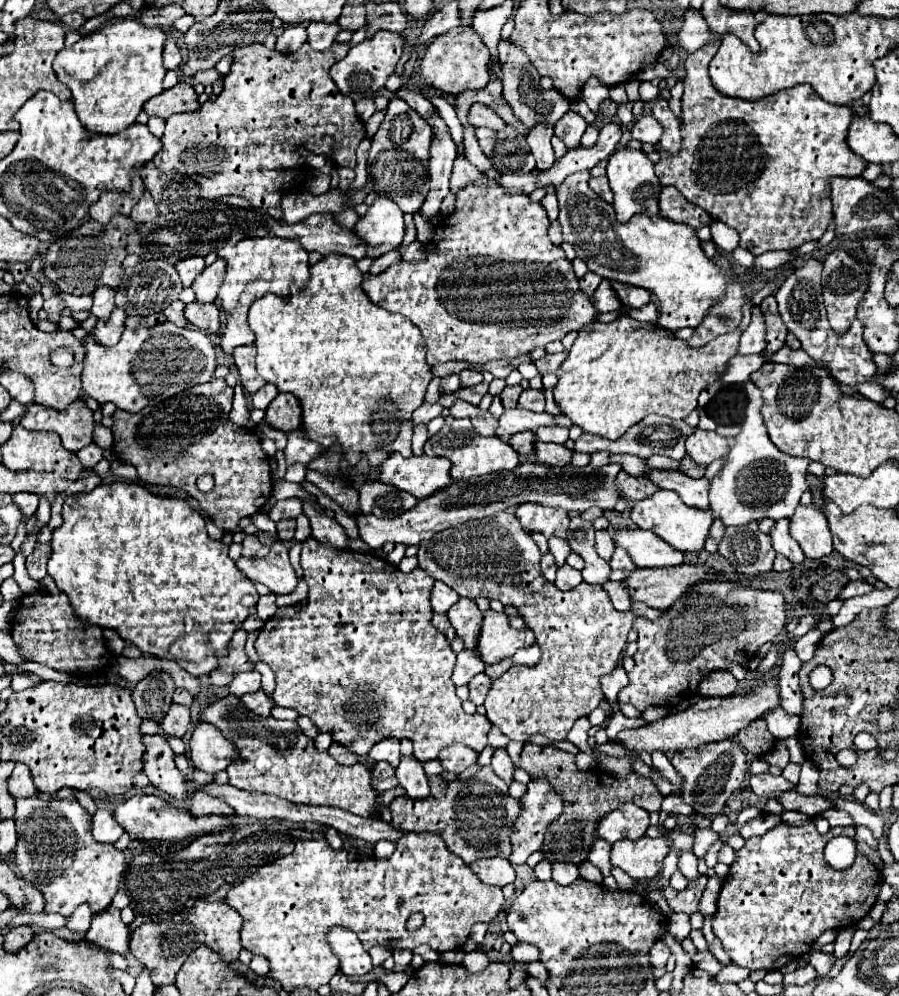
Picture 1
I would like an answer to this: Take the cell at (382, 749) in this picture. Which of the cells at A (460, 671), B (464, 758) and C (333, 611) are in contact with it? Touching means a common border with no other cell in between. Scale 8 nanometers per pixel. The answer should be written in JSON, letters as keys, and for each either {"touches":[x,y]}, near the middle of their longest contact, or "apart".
{"A":"apart","B":"apart","C":{"touches":[383,739]}}

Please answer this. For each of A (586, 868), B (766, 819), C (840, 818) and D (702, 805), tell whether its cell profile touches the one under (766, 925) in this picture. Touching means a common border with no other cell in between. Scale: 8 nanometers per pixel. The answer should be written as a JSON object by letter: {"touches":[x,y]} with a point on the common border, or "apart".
{"A":"apart","B":{"touches":[764,833]},"C":{"touches":[842,825]},"D":"apart"}

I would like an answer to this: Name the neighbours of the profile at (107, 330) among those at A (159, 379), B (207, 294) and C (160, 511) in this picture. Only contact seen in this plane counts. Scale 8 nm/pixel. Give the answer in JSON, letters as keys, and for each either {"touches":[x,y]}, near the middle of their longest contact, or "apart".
{"A":{"touches":[107,345]},"B":"apart","C":"apart"}

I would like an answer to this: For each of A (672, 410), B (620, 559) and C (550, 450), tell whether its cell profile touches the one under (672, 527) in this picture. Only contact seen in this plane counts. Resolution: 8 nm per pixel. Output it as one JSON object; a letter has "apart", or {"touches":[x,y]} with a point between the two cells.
{"A":"apart","B":"apart","C":"apart"}

